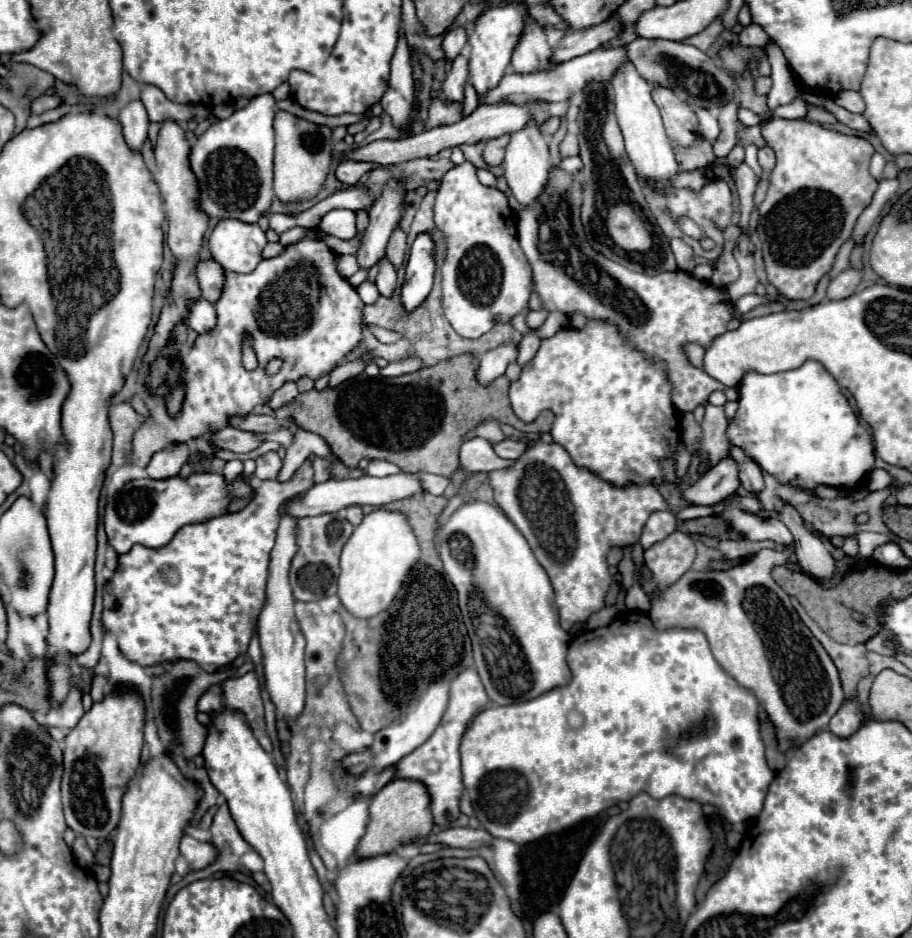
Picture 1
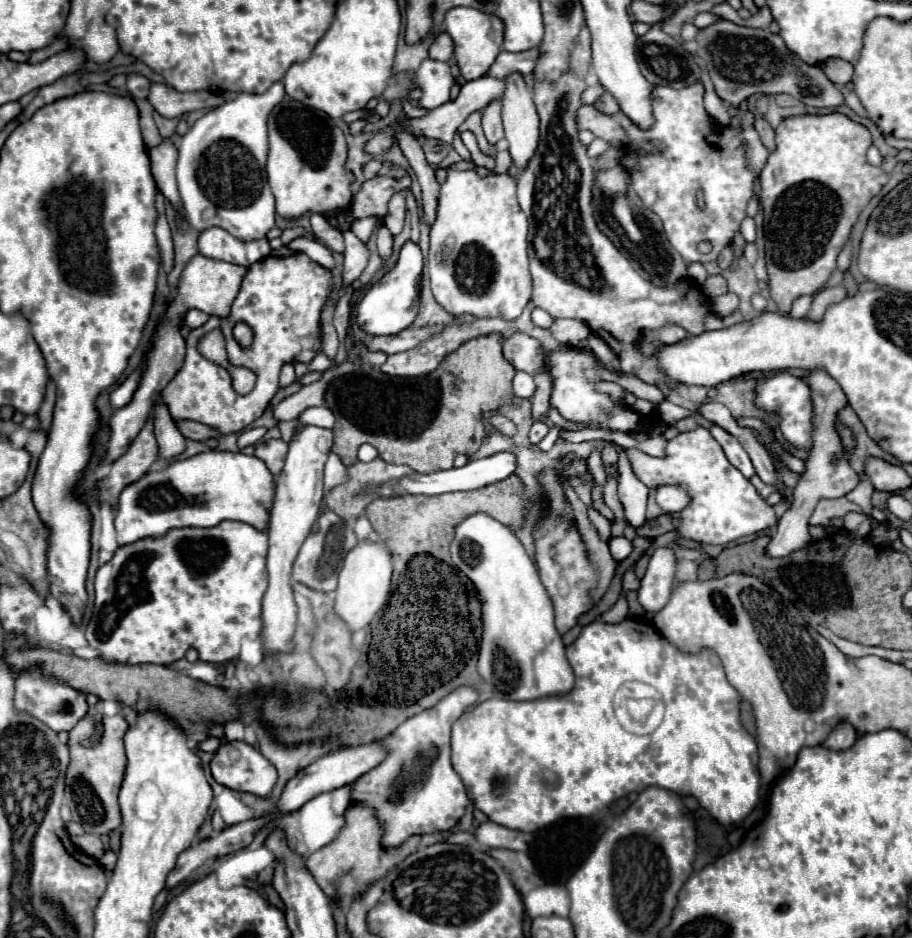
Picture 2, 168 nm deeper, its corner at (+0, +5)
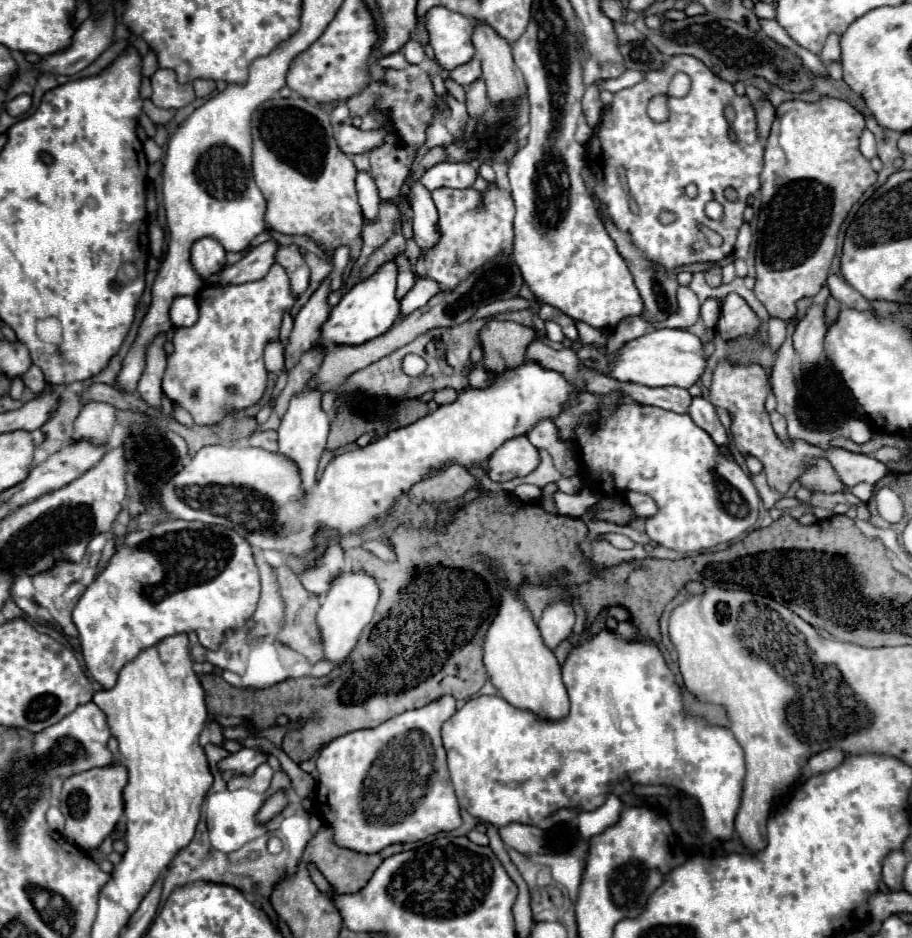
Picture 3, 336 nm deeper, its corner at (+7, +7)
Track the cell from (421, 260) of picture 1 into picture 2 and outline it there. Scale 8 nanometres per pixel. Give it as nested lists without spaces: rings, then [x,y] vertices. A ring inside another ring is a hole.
[[[405,242],[399,252],[397,264],[377,284],[373,284],[363,296],[363,300],[355,306],[353,320],[357,322],[357,326],[369,336],[393,336],[409,328],[419,310],[421,270],[423,270],[423,256],[419,246],[413,242]]]

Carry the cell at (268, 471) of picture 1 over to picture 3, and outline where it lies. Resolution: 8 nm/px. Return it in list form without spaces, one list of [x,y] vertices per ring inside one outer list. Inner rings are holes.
[[[256,430],[250,438],[250,446],[258,446],[268,452],[276,452],[278,450],[278,434],[274,430],[266,430],[266,432]]]

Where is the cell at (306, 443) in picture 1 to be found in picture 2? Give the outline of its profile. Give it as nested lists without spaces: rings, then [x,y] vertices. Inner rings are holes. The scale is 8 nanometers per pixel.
[[[317,406],[317,408],[307,408],[301,416],[299,416],[299,424],[315,424],[315,426],[325,426],[331,428],[335,424],[335,416],[327,406]]]

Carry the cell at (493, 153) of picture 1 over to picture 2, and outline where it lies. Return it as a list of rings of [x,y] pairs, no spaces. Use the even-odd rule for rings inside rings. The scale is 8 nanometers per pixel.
[[[493,100],[483,108],[481,112],[481,126],[489,140],[489,144],[495,144],[504,137],[503,122],[501,122],[501,102]]]

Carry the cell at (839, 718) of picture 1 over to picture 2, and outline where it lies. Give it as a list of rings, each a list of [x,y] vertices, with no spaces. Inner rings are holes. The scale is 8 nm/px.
[[[843,724],[843,726],[837,726],[829,734],[829,738],[823,742],[823,746],[829,748],[829,750],[847,750],[847,748],[853,746],[855,740],[857,740],[857,732],[851,726]]]

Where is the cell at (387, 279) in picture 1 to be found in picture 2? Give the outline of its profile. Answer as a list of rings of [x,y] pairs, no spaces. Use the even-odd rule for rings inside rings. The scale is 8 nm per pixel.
[[[383,222],[377,226],[375,234],[377,234],[377,250],[379,250],[381,258],[387,260],[391,256],[391,248],[393,248],[393,236],[391,236],[391,232],[387,230],[387,226]]]

